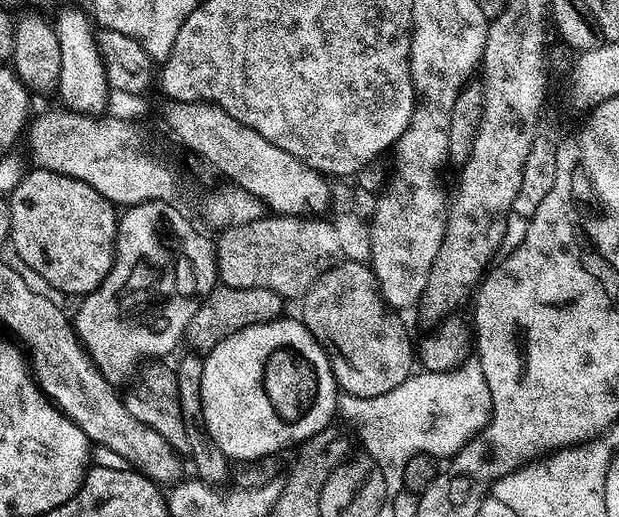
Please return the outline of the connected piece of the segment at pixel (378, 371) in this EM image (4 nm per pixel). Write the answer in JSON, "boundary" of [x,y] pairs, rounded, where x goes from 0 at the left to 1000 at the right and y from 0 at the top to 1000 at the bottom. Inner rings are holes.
{"boundary":[[[556,505],[538,513],[543,528],[530,520],[523,528],[523,544],[517,551],[504,551],[504,574],[536,574],[523,598],[517,598],[517,613],[504,613],[502,644],[515,667],[530,687],[530,700],[536,704],[536,723],[543,729],[543,743],[554,758],[574,768],[603,768],[624,764],[624,756],[637,756],[643,741],[667,727],[669,660],[659,654],[659,636],[645,603],[635,602],[622,590],[620,574],[614,569],[614,549],[593,511],[582,505]]]}

